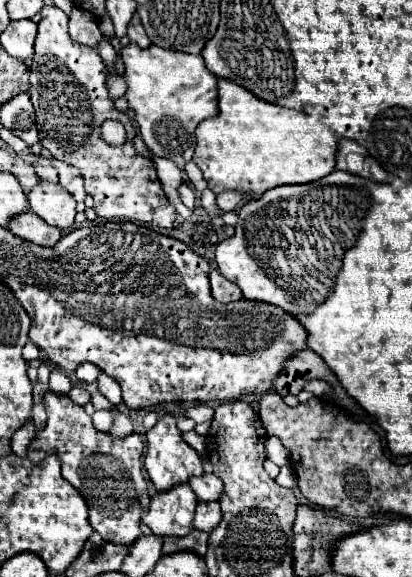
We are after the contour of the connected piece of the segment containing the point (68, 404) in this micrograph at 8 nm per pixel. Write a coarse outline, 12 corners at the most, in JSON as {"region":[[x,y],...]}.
{"region":[[45,392],[31,462],[63,478],[105,542],[133,544],[149,492],[143,436],[99,432],[67,394]]}

